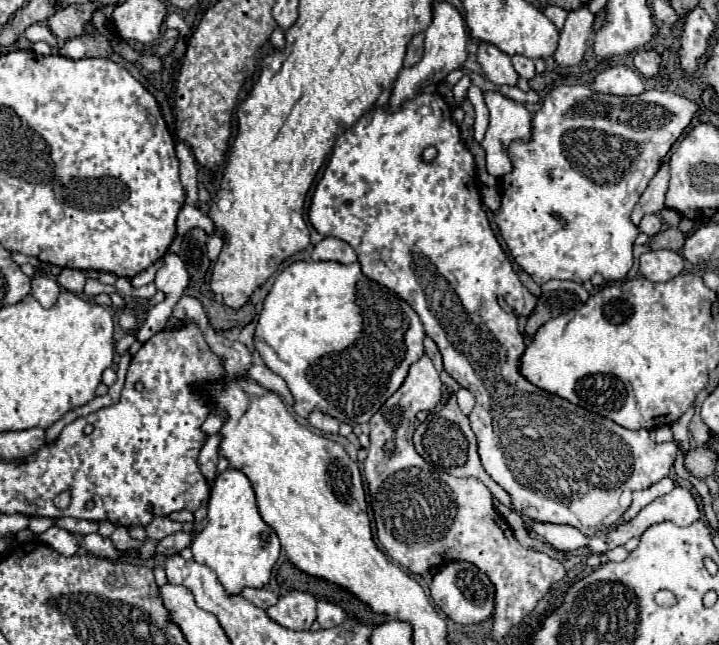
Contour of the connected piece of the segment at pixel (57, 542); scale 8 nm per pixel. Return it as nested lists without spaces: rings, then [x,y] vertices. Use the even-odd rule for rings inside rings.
[[[59,527],[47,529],[43,535],[39,535],[39,541],[47,543],[51,549],[59,551],[61,555],[75,555],[79,550],[77,539],[69,531]]]

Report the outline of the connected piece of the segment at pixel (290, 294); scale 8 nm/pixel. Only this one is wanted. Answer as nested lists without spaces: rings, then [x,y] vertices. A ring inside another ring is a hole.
[[[295,261],[295,263],[291,263],[283,273],[277,275],[277,279],[275,279],[265,303],[263,303],[263,309],[261,309],[257,327],[255,327],[255,349],[263,357],[265,365],[273,373],[277,373],[279,377],[285,379],[287,387],[289,387],[289,391],[293,393],[293,399],[295,399],[295,403],[293,403],[295,413],[305,419],[311,411],[323,411],[325,415],[331,415],[337,421],[349,423],[349,425],[367,423],[381,409],[381,405],[401,387],[401,383],[407,377],[409,365],[415,363],[423,355],[423,339],[425,339],[423,325],[421,325],[417,313],[411,309],[411,305],[405,303],[399,295],[391,293],[387,287],[367,279],[361,273],[361,265],[357,261],[347,263],[347,265],[345,263],[335,263],[335,261]]]

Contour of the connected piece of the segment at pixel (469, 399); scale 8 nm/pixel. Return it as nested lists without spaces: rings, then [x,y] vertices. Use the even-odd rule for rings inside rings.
[[[459,389],[459,391],[457,391],[457,401],[459,401],[461,411],[463,411],[465,415],[469,415],[471,409],[473,409],[473,405],[475,405],[475,397],[471,395],[471,391],[467,391],[467,389]]]

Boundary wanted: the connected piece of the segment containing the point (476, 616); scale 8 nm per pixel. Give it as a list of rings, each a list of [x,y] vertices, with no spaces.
[[[451,561],[445,563],[435,575],[429,585],[431,599],[435,605],[439,605],[455,623],[461,625],[475,625],[491,617],[493,603],[495,603],[495,587],[489,581],[489,577],[479,571],[473,563],[467,561]]]

